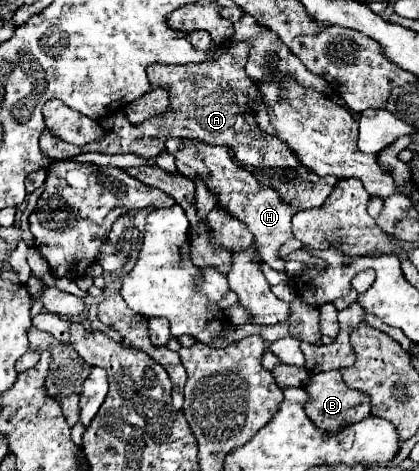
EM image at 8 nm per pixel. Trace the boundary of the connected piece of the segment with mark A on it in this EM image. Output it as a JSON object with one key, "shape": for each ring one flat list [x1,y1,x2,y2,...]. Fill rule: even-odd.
{"shape":[[222,42,222,50,218,58,204,60,200,64,186,66,150,66,148,78,152,86,164,86,170,92,170,112,152,116,142,124,130,124,124,114,116,114,114,126,106,130,104,138,98,142,90,142,86,146,74,146,70,142,62,142,52,130,44,130,40,136,42,152,52,160,68,160,82,152,100,152,100,154,140,154,144,158,152,158,164,152,164,142,172,136,182,136,206,144,228,146,234,150,234,156,240,164,270,170,270,168,296,168,298,156,290,150,290,146,270,134,260,130,256,118,258,108,262,108,262,94,254,80,250,80,244,72,248,60,246,44]]}

